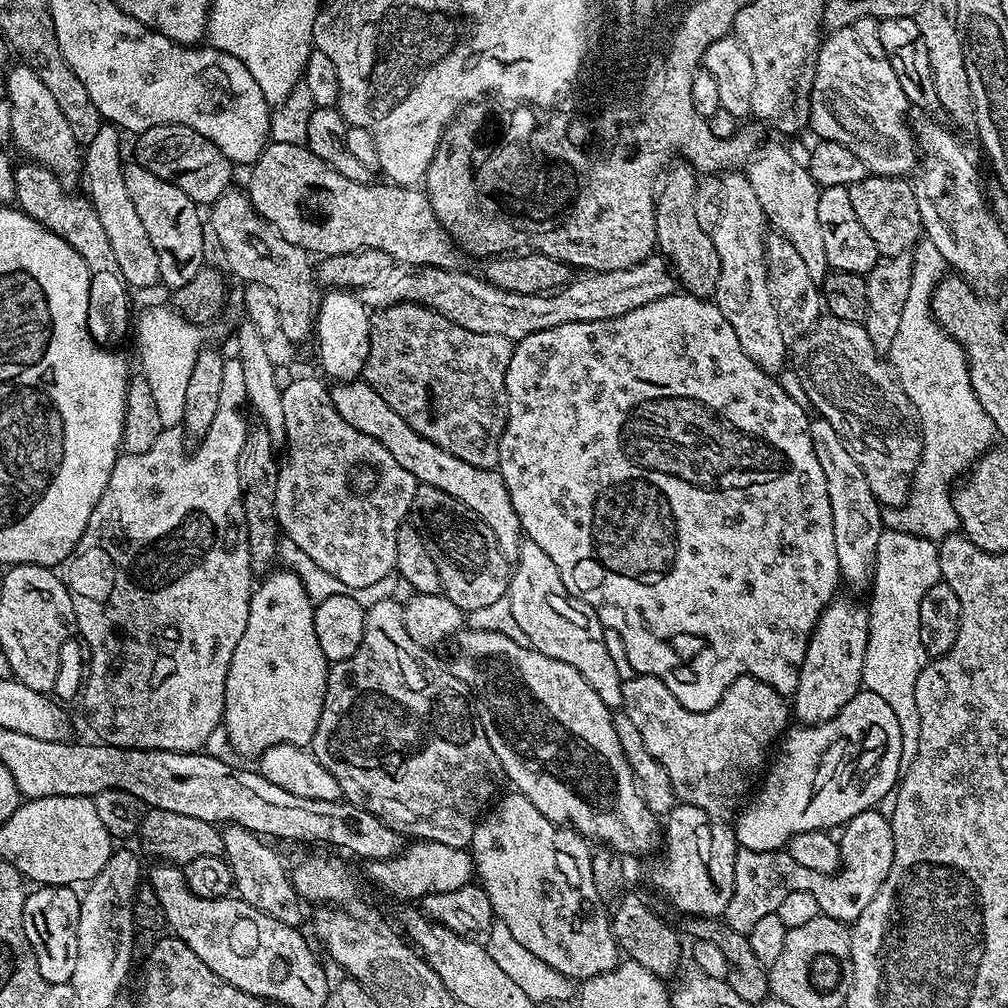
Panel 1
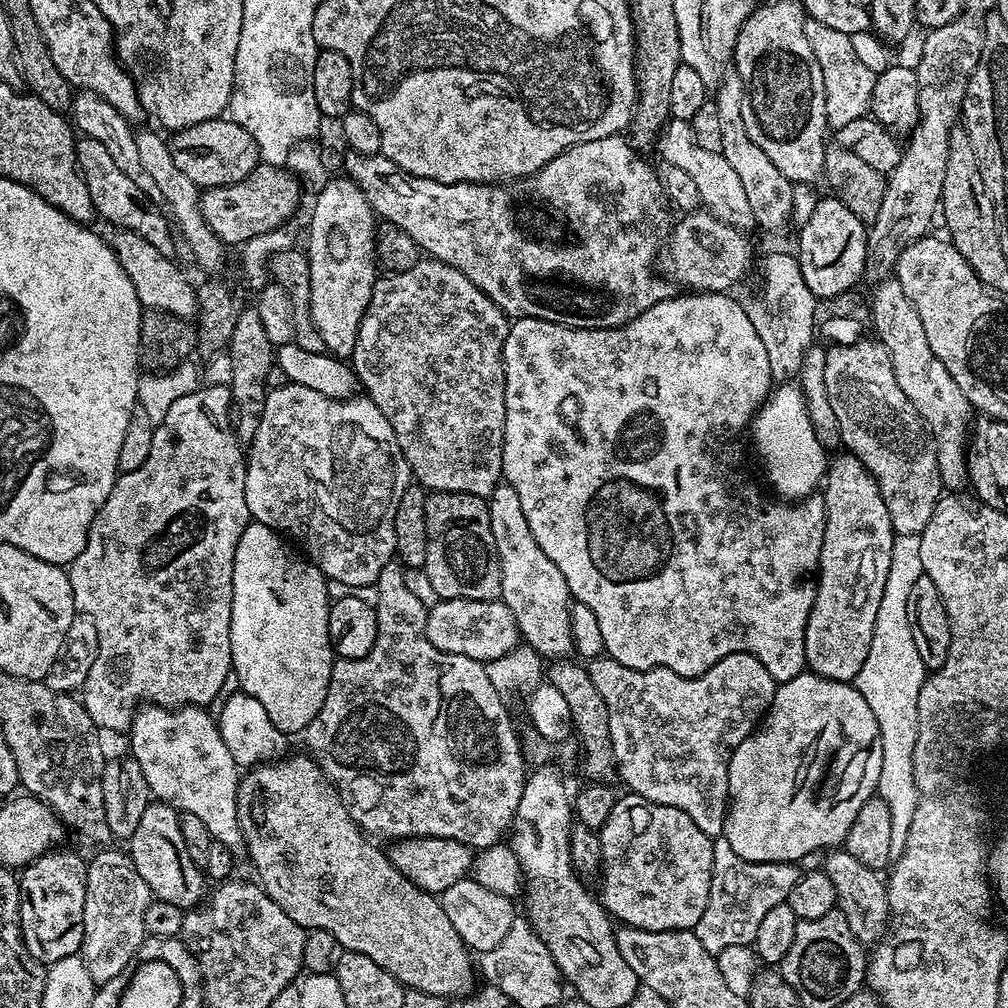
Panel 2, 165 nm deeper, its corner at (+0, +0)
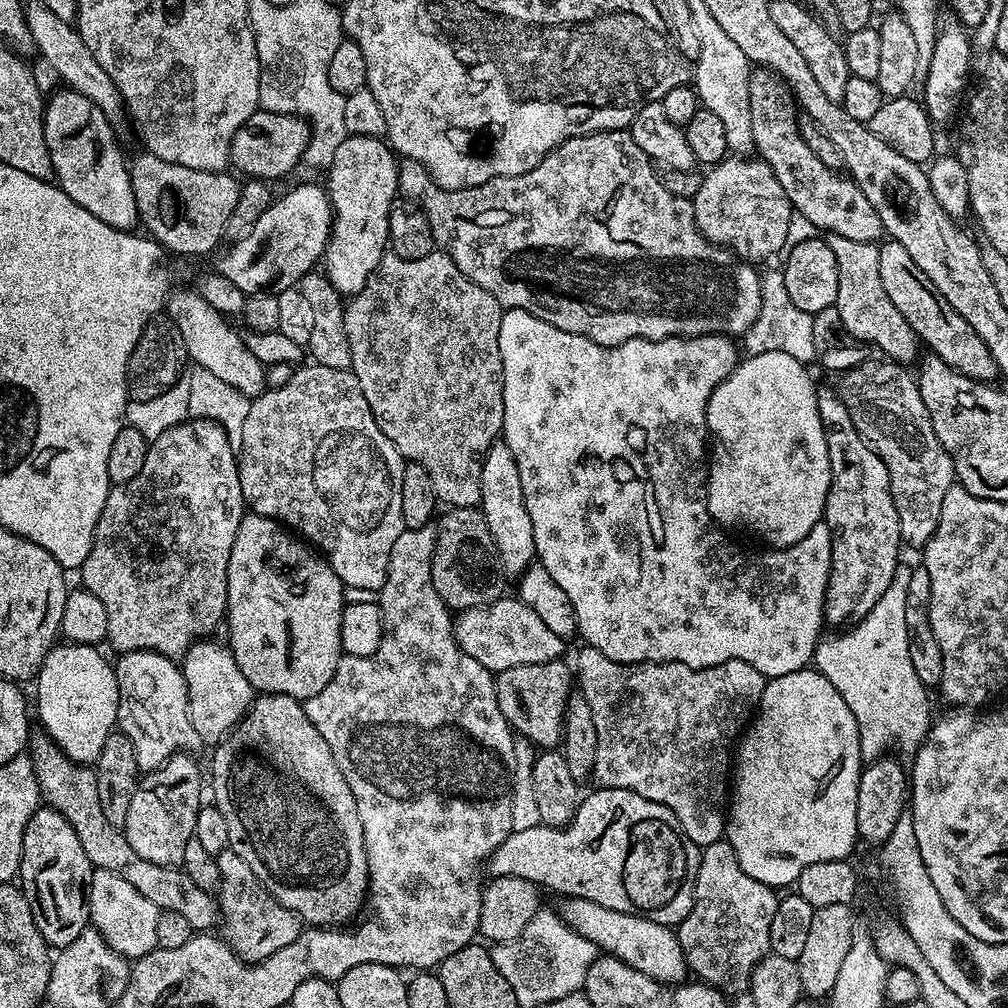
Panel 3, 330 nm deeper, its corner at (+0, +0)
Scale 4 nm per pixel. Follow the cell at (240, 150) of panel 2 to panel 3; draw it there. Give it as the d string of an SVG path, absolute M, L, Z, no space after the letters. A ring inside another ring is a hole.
M257 110L232 139L231 167L237 173L245 172L248 178L265 182L280 180L287 172L292 172L304 159L304 151L308 145L310 125L298 116L287 116L277 112Z

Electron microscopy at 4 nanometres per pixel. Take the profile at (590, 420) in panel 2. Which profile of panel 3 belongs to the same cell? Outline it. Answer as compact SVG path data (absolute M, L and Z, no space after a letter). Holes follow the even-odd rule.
M509 308L501 311L500 317L502 318L502 326L498 334L498 350L502 354L502 374L504 375L504 430L502 433L502 442L506 446L510 446L510 454L514 454L514 462L518 462L518 478L522 478L522 494L526 498L526 510L530 514L530 522L534 522L534 546L536 547L538 564L549 572L550 577L554 578L554 582L570 598L576 618L576 631L579 638L581 637L585 640L583 643L589 648L596 648L602 654L606 654L606 658L610 658L614 662L622 662L623 664L685 664L691 668L709 668L710 666L718 666L727 660L741 660L750 666L754 666L754 670L761 672L765 678L781 676L782 674L794 674L794 670L802 670L809 667L813 663L816 654L816 645L822 639L820 631L826 628L824 595L828 589L828 579L830 578L830 570L832 569L832 531L823 522L816 524L814 530L810 530L810 534L806 534L806 538L802 538L802 542L786 548L786 554L784 554L788 558L786 562L772 562L772 568L780 568L780 570L766 570L766 572L754 570L754 572L748 572L748 576L744 576L744 546L728 540L729 533L717 527L712 515L708 513L706 455L708 452L709 435L708 423L706 422L706 406L708 405L708 399L712 390L717 388L736 369L738 363L738 355L736 356L737 341L733 337L722 335L671 336L665 340L634 338L630 342L622 342L618 346L607 348L585 336L570 334L566 330L558 330L558 326L554 326L550 322L546 322L542 318L538 318L521 308Z

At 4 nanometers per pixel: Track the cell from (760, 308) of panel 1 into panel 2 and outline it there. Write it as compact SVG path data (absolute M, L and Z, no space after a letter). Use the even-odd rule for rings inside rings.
M669 119L658 136L660 156L669 169L690 174L690 178L698 185L698 194L703 207L713 212L719 220L741 230L753 227L754 221L750 202L746 198L746 190L742 187L737 171L730 166L722 152L706 150L694 142L692 125L686 120Z

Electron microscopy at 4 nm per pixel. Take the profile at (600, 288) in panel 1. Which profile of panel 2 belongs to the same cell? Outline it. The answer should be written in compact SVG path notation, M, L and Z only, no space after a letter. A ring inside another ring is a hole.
M697 210L690 212L679 217L680 221L675 221L674 227L669 231L667 241L663 248L660 249L660 254L658 257L658 272L659 275L663 276L665 280L671 282L673 285L679 286L681 284L681 289L691 290L693 293L698 292L727 292L731 293L733 291L732 287L743 278L748 272L748 267L752 264L752 244L748 241L749 233L747 231L730 226L726 222L722 222L719 218L713 214L713 212L707 210Z

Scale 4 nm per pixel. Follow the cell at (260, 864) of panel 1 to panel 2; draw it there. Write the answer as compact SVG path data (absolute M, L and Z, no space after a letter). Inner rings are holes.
M148 704L133 715L126 739L132 747L131 759L142 766L149 793L157 801L202 818L213 841L226 846L234 854L244 848L236 801L242 772L234 758L230 758L226 742L222 742L213 713L211 716L200 706Z

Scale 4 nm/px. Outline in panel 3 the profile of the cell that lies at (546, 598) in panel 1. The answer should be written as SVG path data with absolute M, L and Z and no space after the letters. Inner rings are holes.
M497 442L490 446L482 462L482 494L478 505L484 515L490 538L494 538L500 566L509 577L520 578L537 559L534 546L534 522L526 510L526 498L522 494L522 478L518 478L518 462L510 454L510 446Z

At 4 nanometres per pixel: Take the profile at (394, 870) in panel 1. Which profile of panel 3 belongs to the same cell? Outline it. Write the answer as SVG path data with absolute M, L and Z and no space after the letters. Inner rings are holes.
M566 896L561 904L564 904L558 908L561 918L578 934L594 942L603 953L669 986L683 984L689 979L690 971L679 935L669 925L634 914L622 914L618 910L606 910L606 906L598 906L598 902L586 898Z

